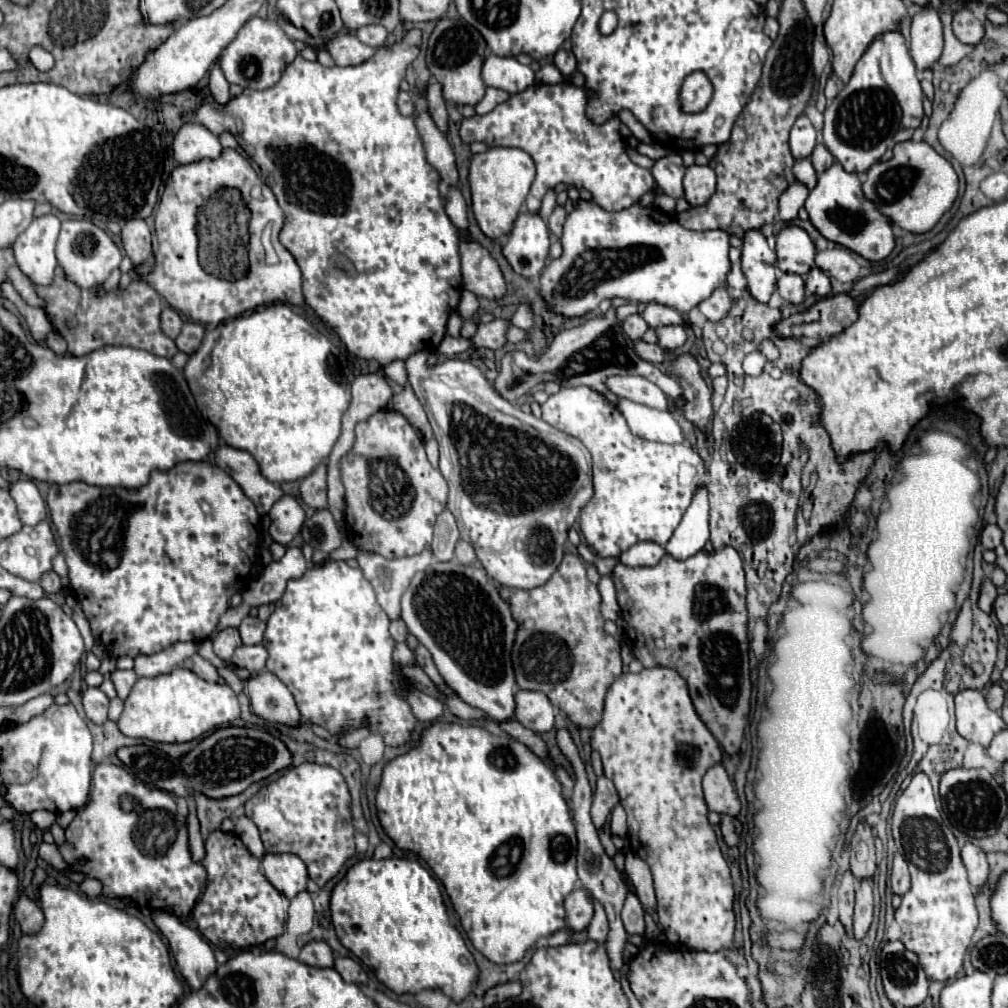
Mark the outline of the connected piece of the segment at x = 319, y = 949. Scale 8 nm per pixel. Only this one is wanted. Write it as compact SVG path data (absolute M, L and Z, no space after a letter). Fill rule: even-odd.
M307 942L301 948L299 960L301 962L307 962L309 966L331 968L333 962L335 962L335 956L333 956L333 950L331 950L329 944L325 944L325 942Z

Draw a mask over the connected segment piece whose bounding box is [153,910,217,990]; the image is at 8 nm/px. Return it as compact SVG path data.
M163 910L155 912L153 922L169 940L181 976L193 990L199 990L217 970L217 960L209 942L197 930L185 926L179 918L175 918L175 914L167 914Z

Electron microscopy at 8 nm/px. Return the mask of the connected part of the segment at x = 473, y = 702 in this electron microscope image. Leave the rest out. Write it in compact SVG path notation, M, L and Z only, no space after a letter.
M457 560L437 562L411 580L401 598L401 618L409 632L431 652L433 662L443 680L457 692L457 696L473 708L489 714L491 720L503 722L515 714L515 676L511 666L511 646L517 632L517 622L511 616L509 604L499 596L497 586L489 580L487 572L477 566L465 566Z

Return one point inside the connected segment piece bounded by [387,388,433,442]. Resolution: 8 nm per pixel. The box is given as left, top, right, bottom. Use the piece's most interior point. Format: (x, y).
(406, 403)

